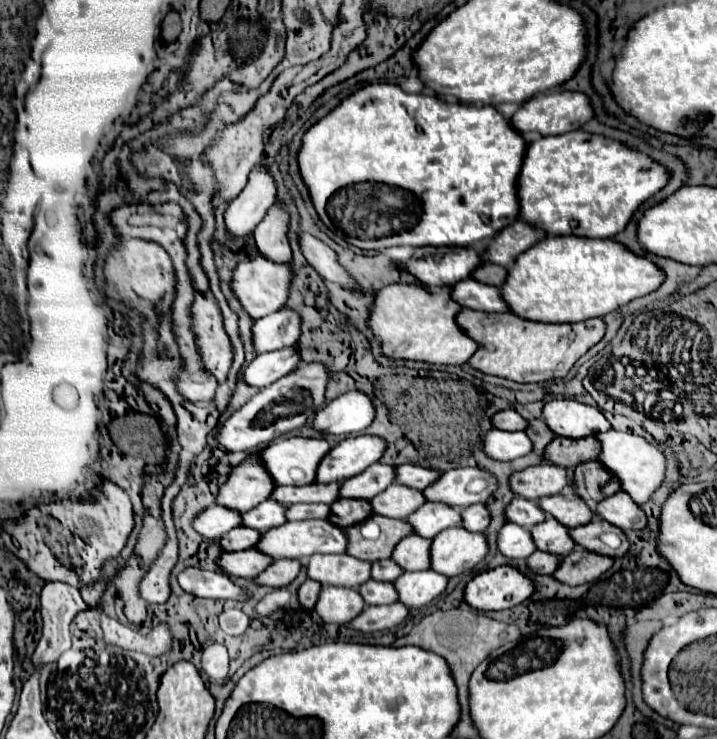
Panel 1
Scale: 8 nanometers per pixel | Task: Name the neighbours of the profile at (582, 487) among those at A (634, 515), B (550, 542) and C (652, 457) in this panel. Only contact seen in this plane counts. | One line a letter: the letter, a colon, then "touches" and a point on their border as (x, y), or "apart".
A: touches (605, 497)
B: apart
C: touches (611, 472)

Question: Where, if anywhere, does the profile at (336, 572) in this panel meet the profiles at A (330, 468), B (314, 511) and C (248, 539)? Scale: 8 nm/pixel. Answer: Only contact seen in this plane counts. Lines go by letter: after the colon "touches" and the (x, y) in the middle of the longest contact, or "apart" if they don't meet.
A: apart
B: apart
C: apart

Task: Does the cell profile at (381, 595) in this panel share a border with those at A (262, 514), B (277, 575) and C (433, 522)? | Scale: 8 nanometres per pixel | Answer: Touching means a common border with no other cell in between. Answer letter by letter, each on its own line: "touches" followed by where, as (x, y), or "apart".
A: apart
B: apart
C: apart

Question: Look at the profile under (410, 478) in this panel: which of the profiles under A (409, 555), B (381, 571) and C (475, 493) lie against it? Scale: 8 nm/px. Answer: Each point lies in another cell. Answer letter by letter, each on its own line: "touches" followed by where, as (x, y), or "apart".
A: apart
B: apart
C: touches (432, 481)

